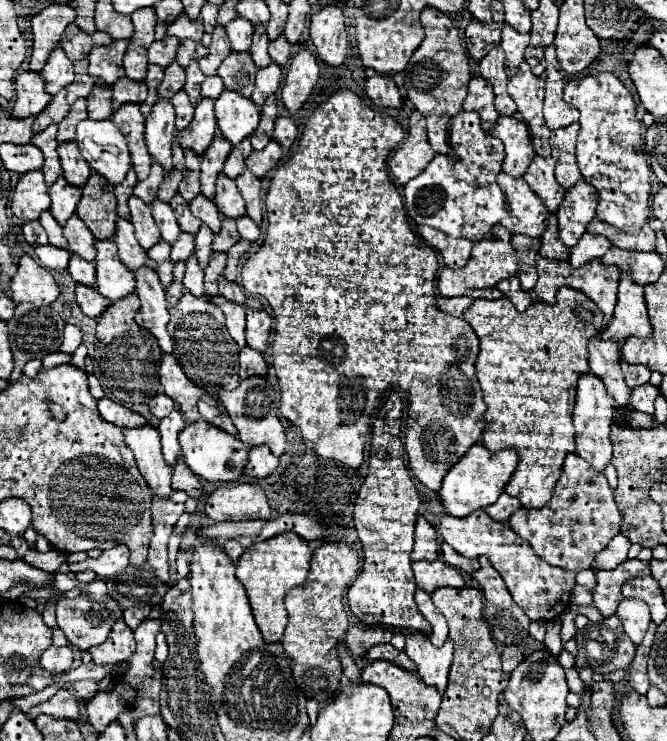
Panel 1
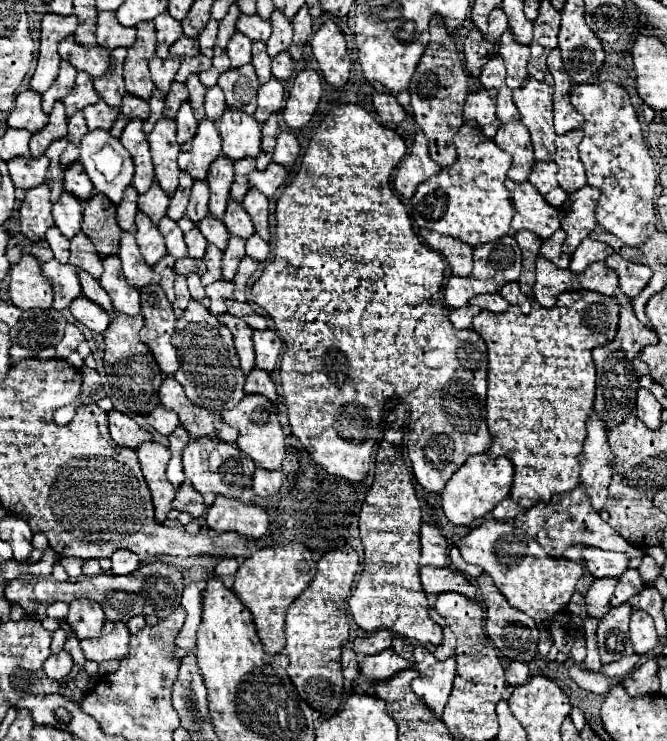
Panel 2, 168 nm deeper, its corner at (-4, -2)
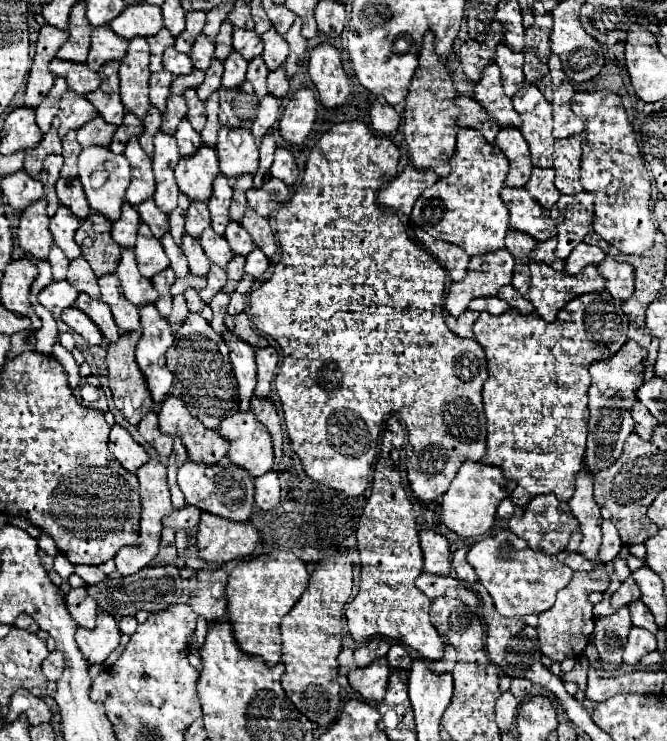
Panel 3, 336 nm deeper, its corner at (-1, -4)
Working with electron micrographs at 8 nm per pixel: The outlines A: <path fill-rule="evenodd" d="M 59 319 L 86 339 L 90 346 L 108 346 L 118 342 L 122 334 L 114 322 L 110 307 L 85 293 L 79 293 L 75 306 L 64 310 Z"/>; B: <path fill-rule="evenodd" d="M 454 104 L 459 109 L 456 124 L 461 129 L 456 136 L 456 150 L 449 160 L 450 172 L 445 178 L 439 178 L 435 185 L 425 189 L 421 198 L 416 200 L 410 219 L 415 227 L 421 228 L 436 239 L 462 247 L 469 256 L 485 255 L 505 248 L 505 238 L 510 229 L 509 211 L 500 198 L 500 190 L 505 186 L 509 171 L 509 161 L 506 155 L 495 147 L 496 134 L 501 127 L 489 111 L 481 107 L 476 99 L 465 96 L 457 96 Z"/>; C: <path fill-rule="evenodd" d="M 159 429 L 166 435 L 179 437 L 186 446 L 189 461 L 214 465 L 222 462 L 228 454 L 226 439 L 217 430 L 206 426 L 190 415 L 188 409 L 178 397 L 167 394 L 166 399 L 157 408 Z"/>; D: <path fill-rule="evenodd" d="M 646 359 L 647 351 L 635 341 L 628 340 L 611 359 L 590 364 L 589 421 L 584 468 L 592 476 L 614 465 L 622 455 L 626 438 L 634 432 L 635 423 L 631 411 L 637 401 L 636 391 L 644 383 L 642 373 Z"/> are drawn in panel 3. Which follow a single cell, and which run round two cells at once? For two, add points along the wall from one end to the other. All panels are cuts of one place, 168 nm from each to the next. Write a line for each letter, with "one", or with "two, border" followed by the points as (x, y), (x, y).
A: two, border (74, 306), (81, 310), (97, 327), (101, 334), (103, 345)
B: two, border (461, 128), (474, 128), (488, 142), (494, 144)
C: one
D: one

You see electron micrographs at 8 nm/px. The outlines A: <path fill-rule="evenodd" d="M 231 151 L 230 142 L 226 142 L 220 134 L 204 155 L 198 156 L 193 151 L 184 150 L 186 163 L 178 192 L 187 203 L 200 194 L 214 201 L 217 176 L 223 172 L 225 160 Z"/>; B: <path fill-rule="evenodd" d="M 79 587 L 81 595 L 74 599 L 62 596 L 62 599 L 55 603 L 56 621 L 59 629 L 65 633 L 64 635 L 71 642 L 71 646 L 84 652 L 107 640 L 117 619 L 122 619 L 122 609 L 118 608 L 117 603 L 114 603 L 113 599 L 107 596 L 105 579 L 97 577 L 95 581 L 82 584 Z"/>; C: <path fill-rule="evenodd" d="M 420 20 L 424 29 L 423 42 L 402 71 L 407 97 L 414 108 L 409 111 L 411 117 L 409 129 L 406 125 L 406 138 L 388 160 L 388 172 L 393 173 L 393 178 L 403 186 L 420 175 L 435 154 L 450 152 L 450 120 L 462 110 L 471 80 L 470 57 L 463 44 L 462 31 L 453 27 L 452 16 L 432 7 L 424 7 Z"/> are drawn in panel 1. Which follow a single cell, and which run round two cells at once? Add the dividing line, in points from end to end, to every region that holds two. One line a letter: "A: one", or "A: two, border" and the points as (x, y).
A: two, border (200, 156), (199, 183), (201, 193)
B: one
C: two, border (413, 109), (424, 118), (426, 138), (436, 153)

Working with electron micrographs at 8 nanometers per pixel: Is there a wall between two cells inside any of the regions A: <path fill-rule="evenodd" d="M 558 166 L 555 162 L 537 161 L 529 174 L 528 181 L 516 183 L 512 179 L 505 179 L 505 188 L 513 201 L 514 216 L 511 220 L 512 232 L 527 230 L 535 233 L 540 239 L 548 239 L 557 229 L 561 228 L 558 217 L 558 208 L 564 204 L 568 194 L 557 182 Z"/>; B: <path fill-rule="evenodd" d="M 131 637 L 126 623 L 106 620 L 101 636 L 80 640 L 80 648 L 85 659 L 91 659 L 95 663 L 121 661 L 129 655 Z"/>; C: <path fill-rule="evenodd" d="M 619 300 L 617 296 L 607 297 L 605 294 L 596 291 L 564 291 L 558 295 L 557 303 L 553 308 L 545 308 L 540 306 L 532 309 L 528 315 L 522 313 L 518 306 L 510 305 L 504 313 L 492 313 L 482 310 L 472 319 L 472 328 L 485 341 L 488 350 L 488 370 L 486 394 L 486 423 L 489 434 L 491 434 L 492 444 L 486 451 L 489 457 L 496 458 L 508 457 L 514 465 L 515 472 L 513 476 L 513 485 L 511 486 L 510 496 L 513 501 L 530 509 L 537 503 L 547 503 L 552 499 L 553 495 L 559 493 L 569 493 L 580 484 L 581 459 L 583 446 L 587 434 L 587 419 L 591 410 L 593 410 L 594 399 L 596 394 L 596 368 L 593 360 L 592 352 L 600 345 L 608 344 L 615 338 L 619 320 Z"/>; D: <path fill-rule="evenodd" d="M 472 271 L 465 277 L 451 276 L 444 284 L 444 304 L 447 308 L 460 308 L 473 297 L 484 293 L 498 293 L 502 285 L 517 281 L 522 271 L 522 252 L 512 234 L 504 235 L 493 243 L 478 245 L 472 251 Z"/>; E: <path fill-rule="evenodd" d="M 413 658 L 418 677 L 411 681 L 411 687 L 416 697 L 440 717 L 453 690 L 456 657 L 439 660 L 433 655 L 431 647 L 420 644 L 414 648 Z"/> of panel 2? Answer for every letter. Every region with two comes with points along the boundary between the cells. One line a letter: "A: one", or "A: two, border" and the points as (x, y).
A: two, border (528, 181), (552, 206), (557, 208)
B: one
C: one
D: one
E: one

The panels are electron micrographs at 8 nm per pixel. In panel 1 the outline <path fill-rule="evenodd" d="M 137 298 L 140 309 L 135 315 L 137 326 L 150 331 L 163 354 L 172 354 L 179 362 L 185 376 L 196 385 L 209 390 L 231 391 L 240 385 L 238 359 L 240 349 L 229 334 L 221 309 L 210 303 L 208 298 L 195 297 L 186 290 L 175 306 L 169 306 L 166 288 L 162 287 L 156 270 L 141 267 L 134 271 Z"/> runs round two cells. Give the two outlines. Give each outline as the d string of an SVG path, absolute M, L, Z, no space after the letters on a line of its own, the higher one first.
M141 267L134 273L135 294L140 300L140 309L134 317L135 323L142 329L150 331L163 354L172 354L174 341L168 333L170 314L166 288L162 287L154 269Z
M186 290L175 306L169 306L168 333L174 341L172 355L185 376L196 385L209 390L231 391L240 385L238 359L240 349L229 334L221 309L208 298L195 297Z

